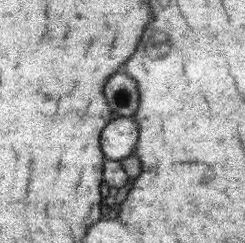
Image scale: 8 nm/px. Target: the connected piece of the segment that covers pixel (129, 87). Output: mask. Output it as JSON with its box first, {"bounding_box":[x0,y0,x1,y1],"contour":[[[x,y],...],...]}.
{"bounding_box":[108,74,138,116],"contour":[[[116,74],[108,84],[108,100],[112,102],[112,110],[120,116],[132,116],[138,108],[138,88],[136,80],[128,74]]]}

